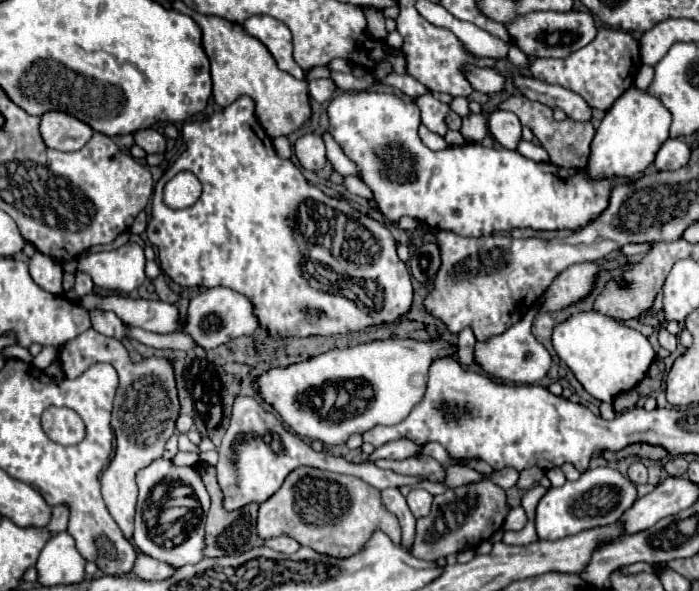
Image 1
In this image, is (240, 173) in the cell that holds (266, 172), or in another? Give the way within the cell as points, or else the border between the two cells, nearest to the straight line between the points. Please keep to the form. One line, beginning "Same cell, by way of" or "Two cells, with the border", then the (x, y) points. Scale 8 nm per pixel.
Same cell, by way of (258, 178)

